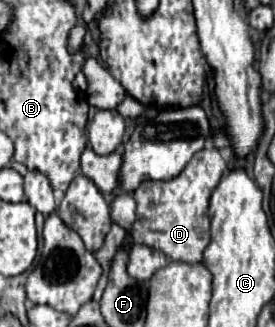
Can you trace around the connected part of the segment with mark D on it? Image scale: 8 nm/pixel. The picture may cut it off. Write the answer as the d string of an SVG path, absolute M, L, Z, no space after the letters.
M203 148L191 158L177 178L167 182L143 182L133 192L137 202L137 218L131 228L131 240L135 244L161 250L169 260L189 264L201 262L203 250L209 244L209 198L225 170L227 164L217 148Z

